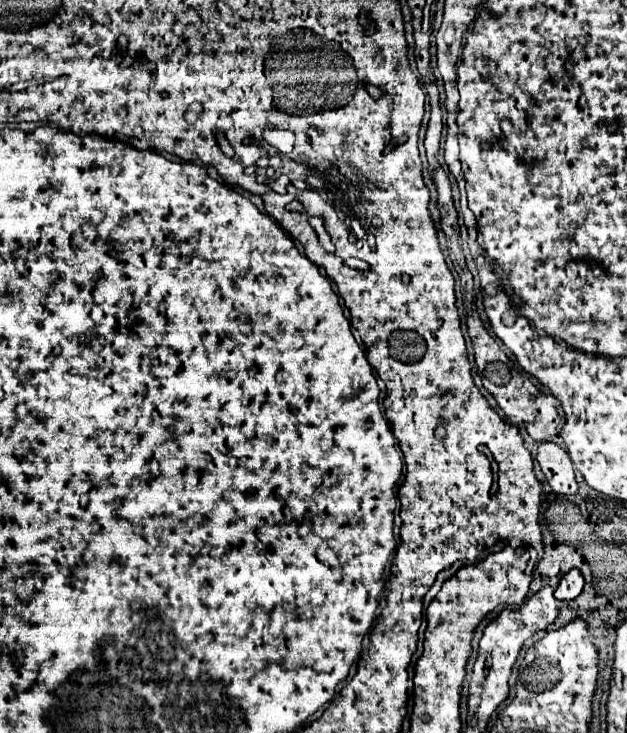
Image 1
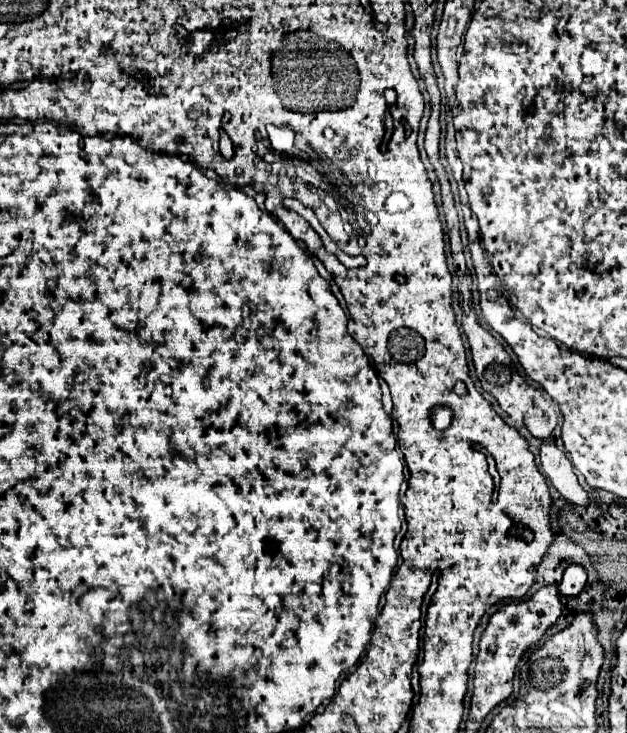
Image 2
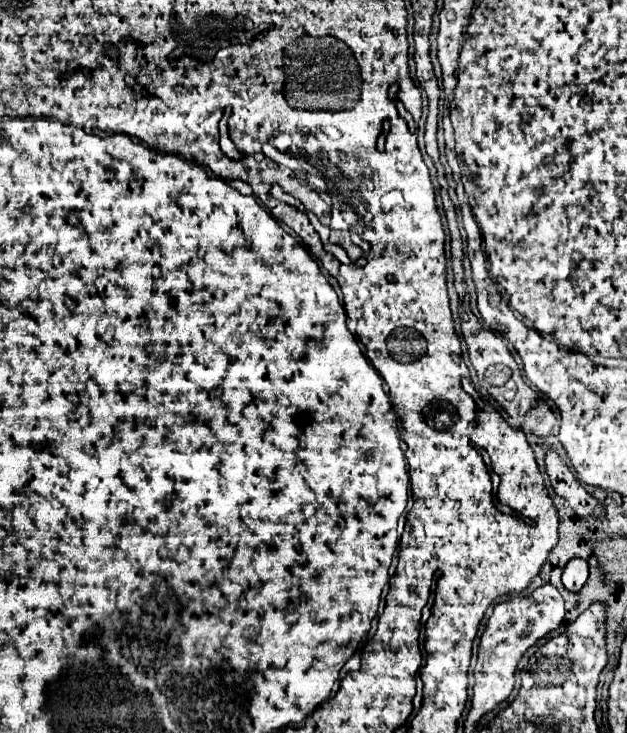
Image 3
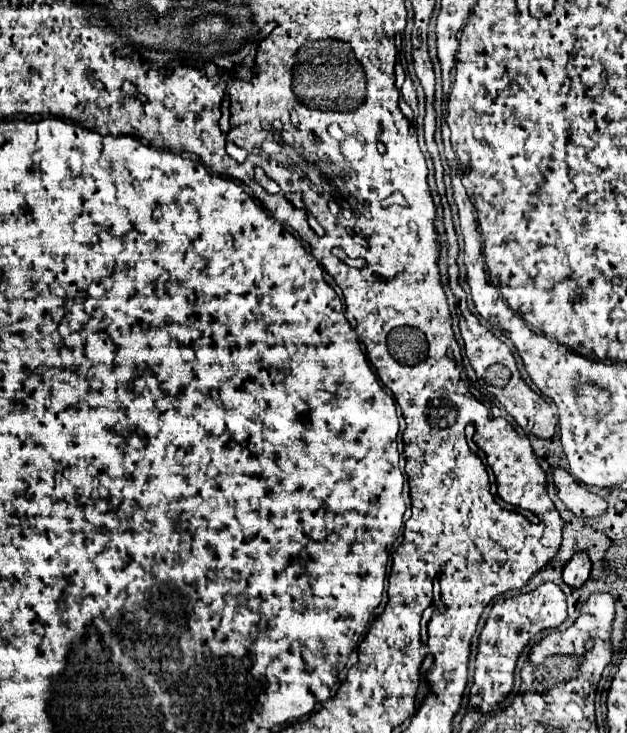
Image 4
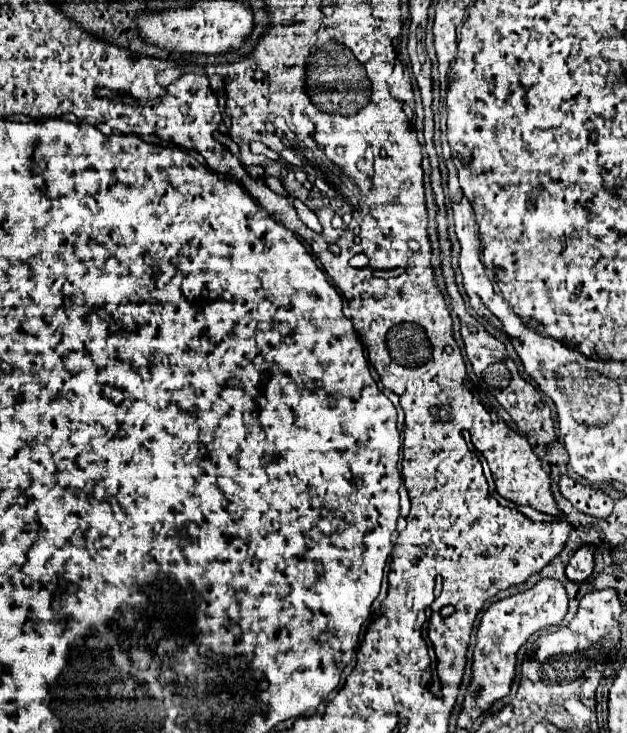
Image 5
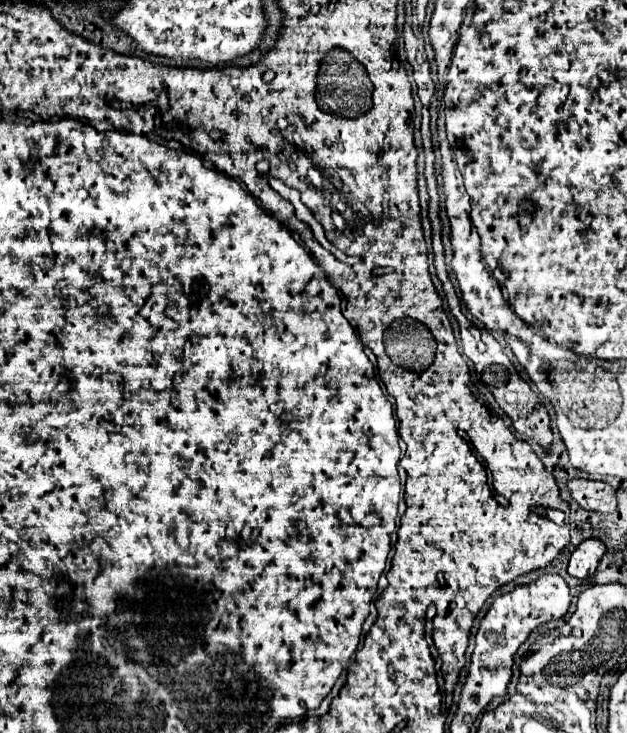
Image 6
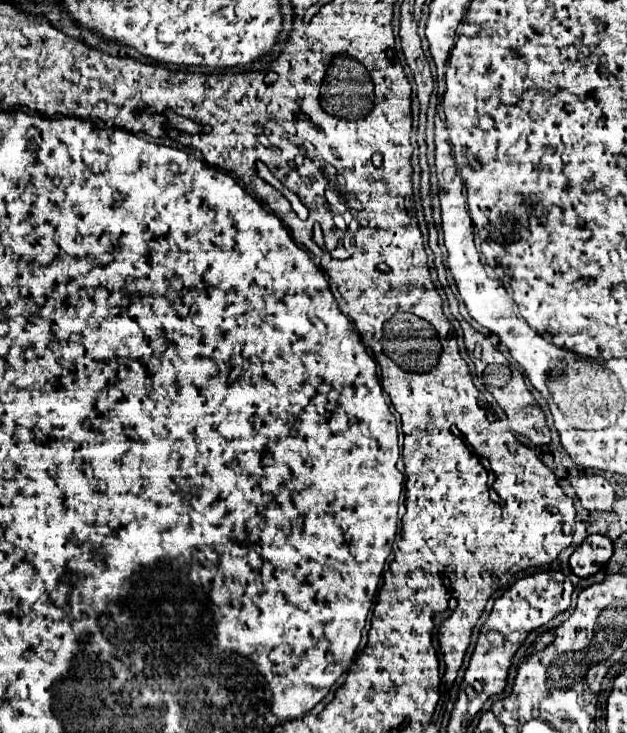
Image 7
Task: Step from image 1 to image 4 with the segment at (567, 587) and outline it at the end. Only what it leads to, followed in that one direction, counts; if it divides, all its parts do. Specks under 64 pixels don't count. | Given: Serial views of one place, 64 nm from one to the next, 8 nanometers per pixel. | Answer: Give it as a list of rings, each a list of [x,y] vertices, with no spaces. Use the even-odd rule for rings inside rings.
[[[576,552],[564,566],[564,582],[572,588],[580,588],[590,576],[590,558],[586,552]]]

